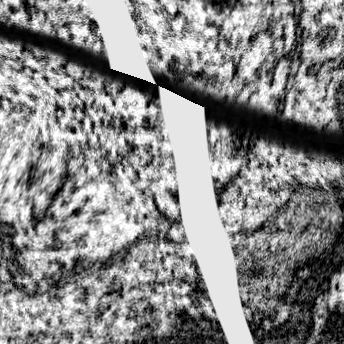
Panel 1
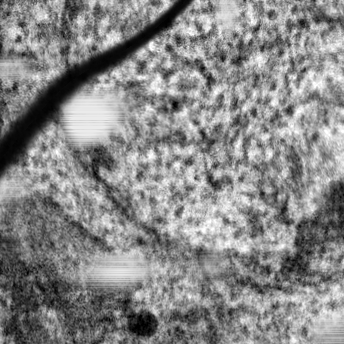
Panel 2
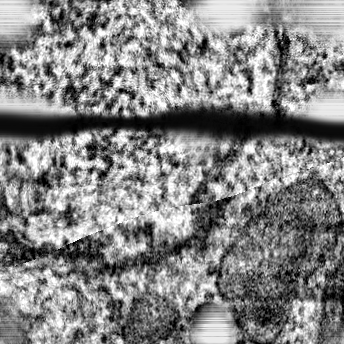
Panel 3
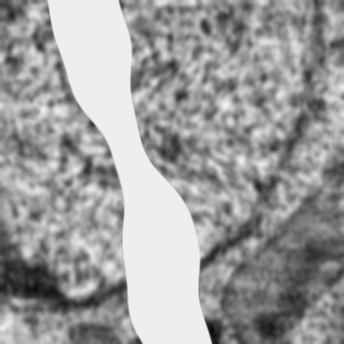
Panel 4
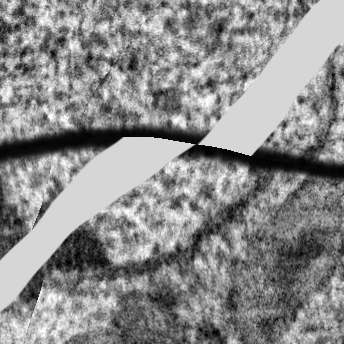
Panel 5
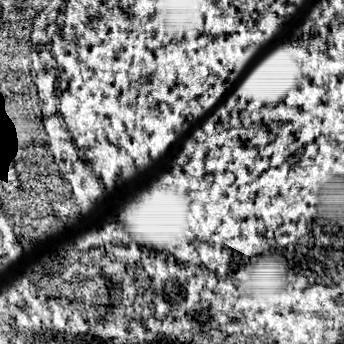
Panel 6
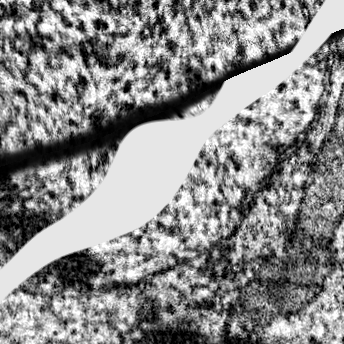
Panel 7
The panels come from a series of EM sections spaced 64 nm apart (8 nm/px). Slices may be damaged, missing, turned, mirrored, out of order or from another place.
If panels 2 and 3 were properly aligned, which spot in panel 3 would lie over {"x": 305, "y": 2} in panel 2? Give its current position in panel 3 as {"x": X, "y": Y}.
{"x": 1, "y": 59}

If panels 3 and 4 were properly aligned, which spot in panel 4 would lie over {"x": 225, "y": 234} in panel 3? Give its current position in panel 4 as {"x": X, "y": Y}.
{"x": 239, "y": 254}

